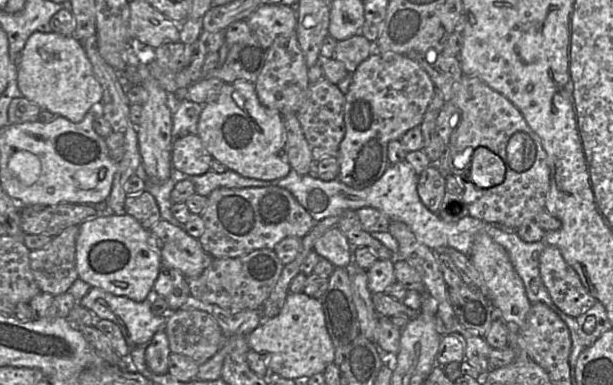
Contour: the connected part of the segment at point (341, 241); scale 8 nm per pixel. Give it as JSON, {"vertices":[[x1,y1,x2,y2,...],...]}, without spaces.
{"vertices":[[337,227,320,236,314,243,313,251,330,261,334,267,348,267,353,263,353,246]]}

